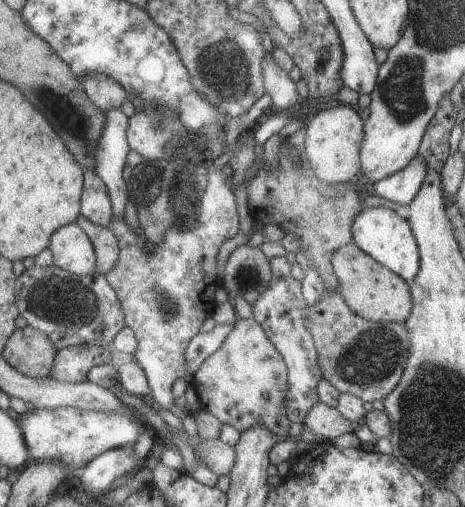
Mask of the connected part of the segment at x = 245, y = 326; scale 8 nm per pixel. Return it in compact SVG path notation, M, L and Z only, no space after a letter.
M236 318L234 322L222 345L201 356L200 365L191 375L191 386L196 391L200 408L214 415L221 424L231 425L239 432L250 426L264 426L282 441L288 436L289 424L283 404L287 367L256 321Z

